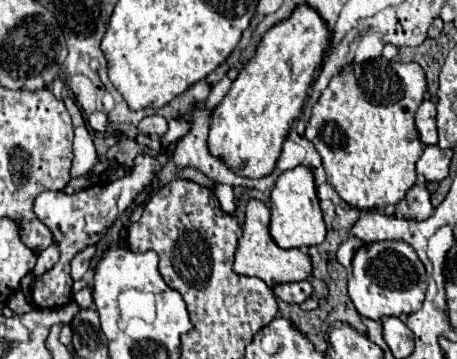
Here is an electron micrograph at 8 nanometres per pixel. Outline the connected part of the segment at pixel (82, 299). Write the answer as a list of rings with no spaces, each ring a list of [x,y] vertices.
[[[88,284],[84,290],[80,290],[78,294],[74,294],[74,300],[80,302],[80,306],[84,306],[84,308],[94,308],[94,300],[92,300],[92,284]]]

